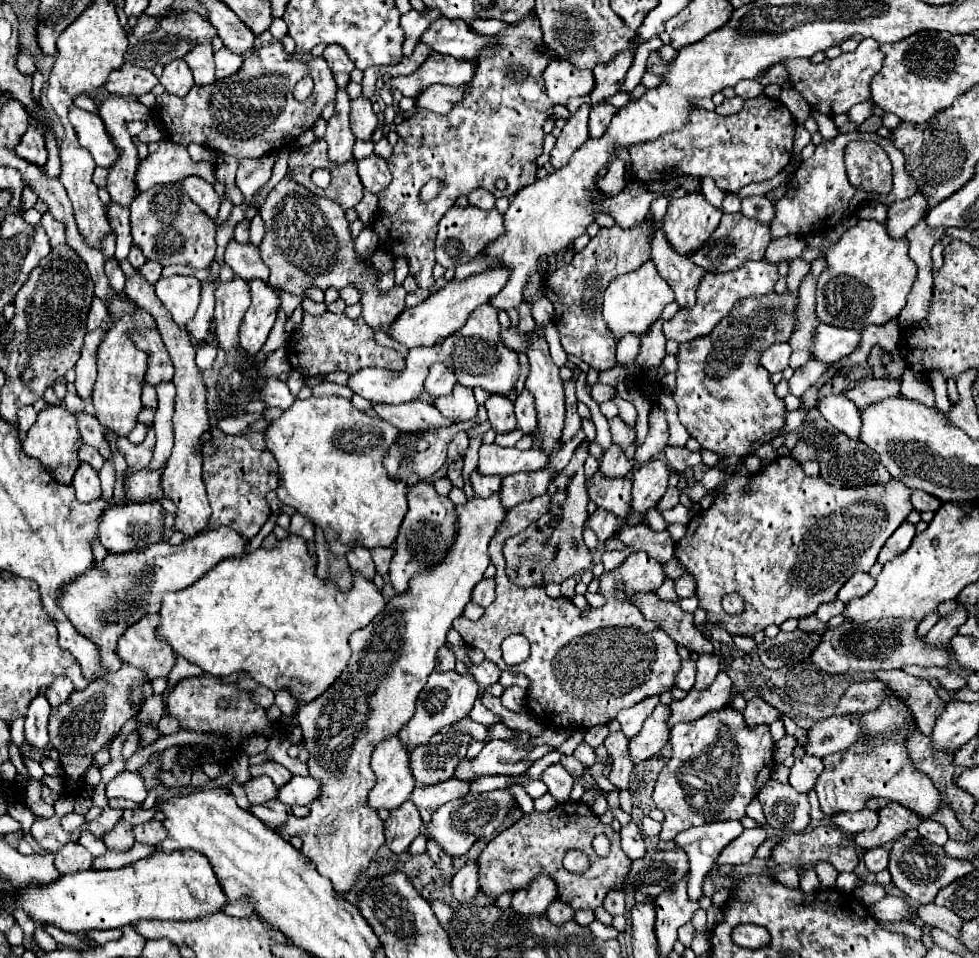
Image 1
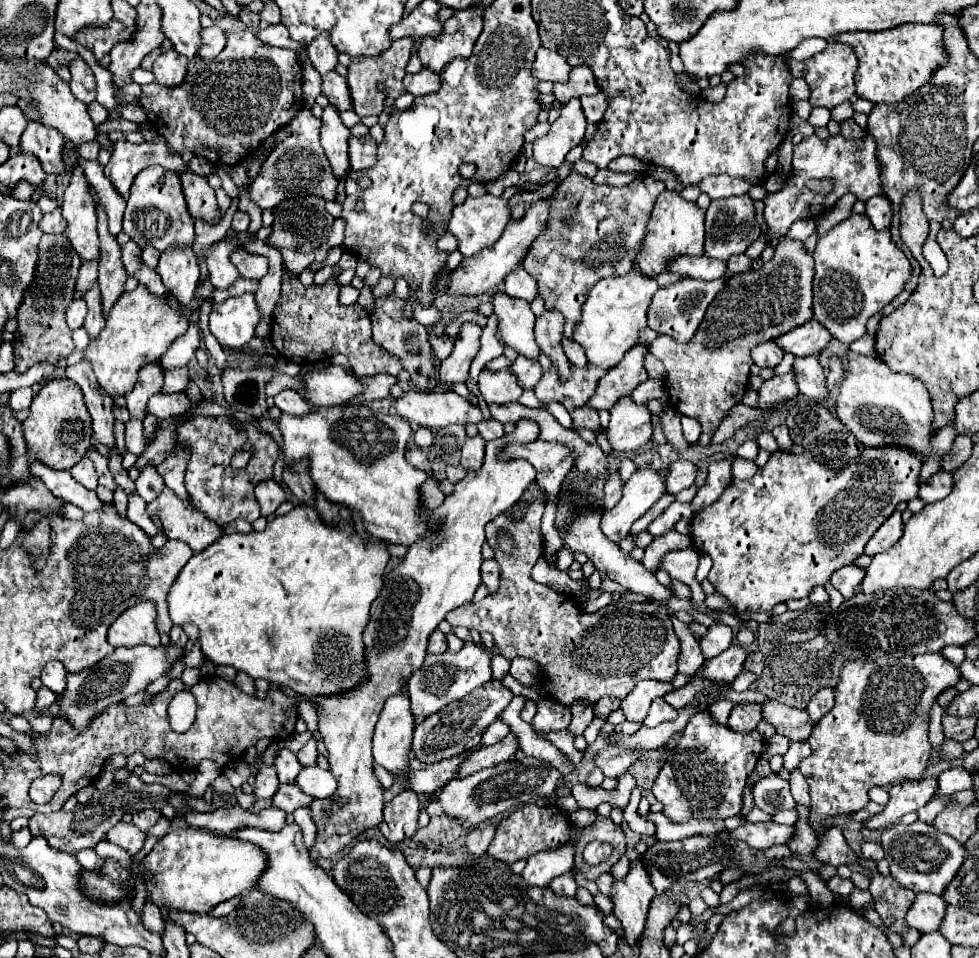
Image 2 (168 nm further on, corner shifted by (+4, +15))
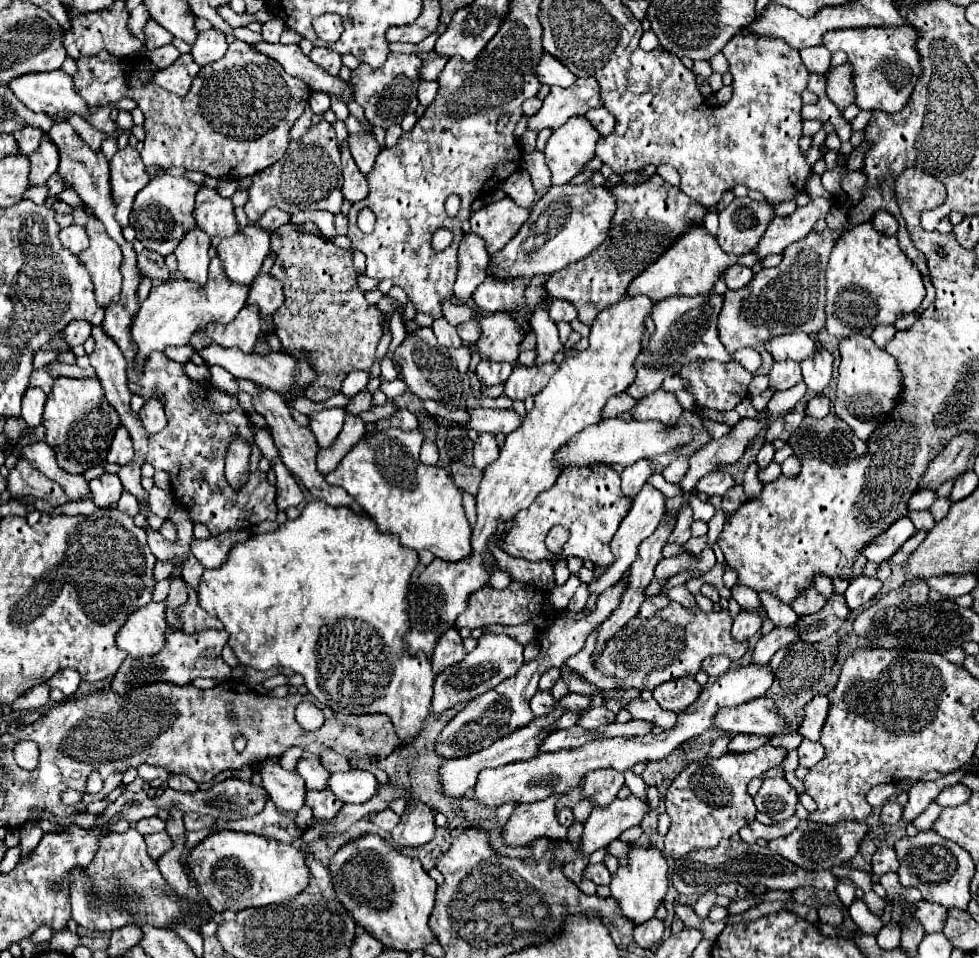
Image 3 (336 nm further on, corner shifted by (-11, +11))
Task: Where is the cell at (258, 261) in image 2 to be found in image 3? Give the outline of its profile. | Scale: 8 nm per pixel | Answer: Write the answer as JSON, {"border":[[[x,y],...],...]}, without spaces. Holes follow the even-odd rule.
{"border":[[[259,274],[251,284],[247,304],[255,304],[259,308],[261,318],[269,318],[281,308],[283,300],[283,284],[279,284],[279,280],[269,274]]]}

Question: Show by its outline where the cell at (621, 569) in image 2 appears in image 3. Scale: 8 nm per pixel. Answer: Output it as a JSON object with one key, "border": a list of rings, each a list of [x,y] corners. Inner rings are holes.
{"border":[[[571,464],[559,474],[557,482],[547,492],[541,492],[529,508],[515,514],[511,530],[505,534],[505,538],[501,538],[501,550],[513,558],[525,558],[531,562],[559,562],[577,556],[595,564],[611,564],[609,542],[629,510],[631,498],[623,496],[621,478],[611,466]],[[554,525],[565,526],[571,532],[569,542],[559,554],[551,554],[545,546],[545,536]]]}

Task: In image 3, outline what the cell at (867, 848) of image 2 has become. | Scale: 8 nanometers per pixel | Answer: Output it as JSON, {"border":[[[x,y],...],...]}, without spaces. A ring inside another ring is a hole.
{"border":[[[879,848],[871,858],[873,876],[881,876],[881,874],[887,874],[887,872],[897,872],[897,868],[899,868],[899,862],[897,862],[897,856],[895,856],[893,848]]]}

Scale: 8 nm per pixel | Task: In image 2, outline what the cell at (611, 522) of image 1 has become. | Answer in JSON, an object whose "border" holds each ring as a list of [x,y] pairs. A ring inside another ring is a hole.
{"border":[[[618,472],[610,474],[606,484],[604,484],[604,510],[610,510],[616,506],[616,502],[622,496],[622,480],[618,476]]]}

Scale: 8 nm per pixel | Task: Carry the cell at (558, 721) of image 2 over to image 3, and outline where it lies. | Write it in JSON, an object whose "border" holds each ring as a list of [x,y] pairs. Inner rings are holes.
{"border":[[[591,708],[591,710],[587,710],[579,718],[577,724],[583,726],[583,728],[587,728],[587,730],[591,730],[591,728],[599,728],[599,726],[611,724],[611,722],[615,722],[615,714],[613,712],[609,712],[607,708]]]}

